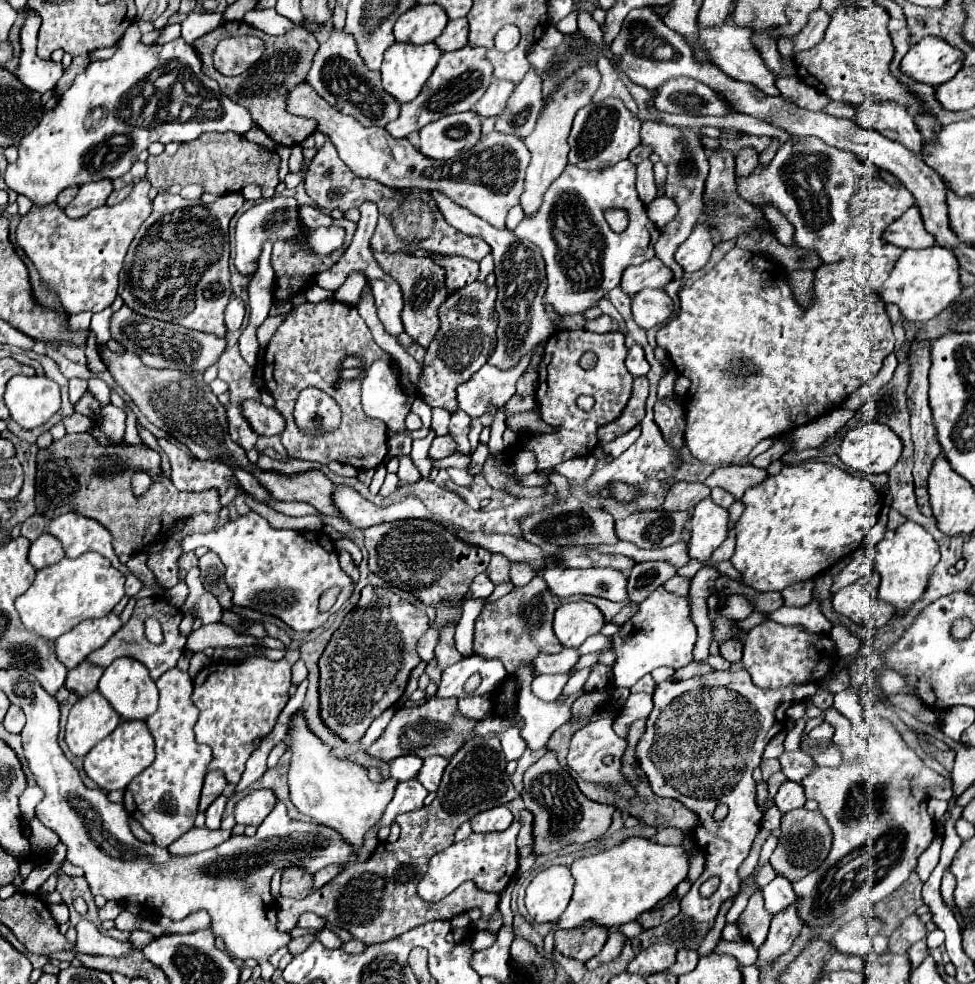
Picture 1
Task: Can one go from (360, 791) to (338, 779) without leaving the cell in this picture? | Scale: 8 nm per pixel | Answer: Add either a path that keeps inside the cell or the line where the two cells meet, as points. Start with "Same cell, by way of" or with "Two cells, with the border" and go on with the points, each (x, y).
Same cell, by way of (349, 780)

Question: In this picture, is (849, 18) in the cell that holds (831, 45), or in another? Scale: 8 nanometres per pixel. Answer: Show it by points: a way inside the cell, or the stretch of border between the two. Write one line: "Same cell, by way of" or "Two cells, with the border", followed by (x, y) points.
Same cell, by way of (836, 42)

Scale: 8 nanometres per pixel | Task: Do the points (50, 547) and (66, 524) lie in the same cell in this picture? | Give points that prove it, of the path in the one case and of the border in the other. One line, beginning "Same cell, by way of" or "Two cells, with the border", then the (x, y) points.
Two cells, with the border (45, 531), (49, 532), (51, 535), (54, 535), (57, 539), (59, 539), (66, 556)

